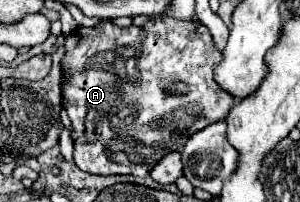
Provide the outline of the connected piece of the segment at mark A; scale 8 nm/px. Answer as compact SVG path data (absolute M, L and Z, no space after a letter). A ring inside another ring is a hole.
M171 17L167 19L159 19L159 21L151 21L145 27L117 27L111 21L101 21L95 27L77 27L71 35L65 37L65 57L63 57L63 107L75 127L75 163L81 171L93 173L93 175L137 175L137 177L145 177L149 175L149 171L155 167L155 163L165 157L171 151L183 149L187 137L191 137L193 133L197 133L199 129L205 129L207 125L215 123L215 121L223 121L227 117L227 113L231 111L231 107L237 103L237 99L231 93L225 93L225 89L221 89L215 81L215 67L221 61L221 53L213 47L213 39L211 33L207 31L207 27L199 21L175 21ZM167 89L175 89L175 95L169 95Z

